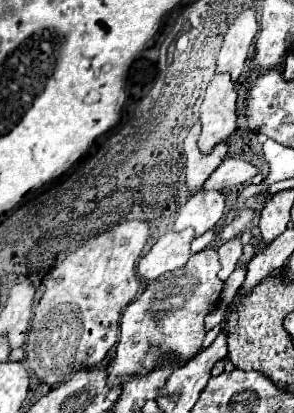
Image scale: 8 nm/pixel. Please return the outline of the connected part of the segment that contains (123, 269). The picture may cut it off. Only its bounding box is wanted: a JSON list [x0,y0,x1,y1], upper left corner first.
[25,220,149,386]

